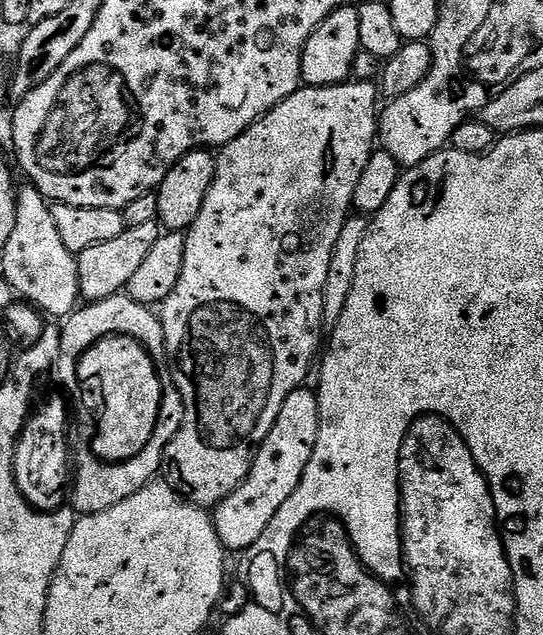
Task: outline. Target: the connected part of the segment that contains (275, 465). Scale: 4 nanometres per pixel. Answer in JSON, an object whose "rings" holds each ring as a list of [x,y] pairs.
{"rings":[[[306,386],[295,388],[293,394],[285,398],[285,406],[281,406],[281,414],[277,414],[273,430],[269,430],[265,442],[259,448],[245,482],[241,482],[241,486],[237,486],[229,498],[216,504],[213,509],[215,529],[224,549],[231,551],[232,548],[236,554],[242,553],[251,548],[253,542],[261,538],[261,534],[265,534],[277,510],[281,510],[281,506],[289,502],[289,494],[297,490],[305,474],[305,466],[309,466],[309,458],[313,458],[313,446],[318,433],[318,395]]]}

